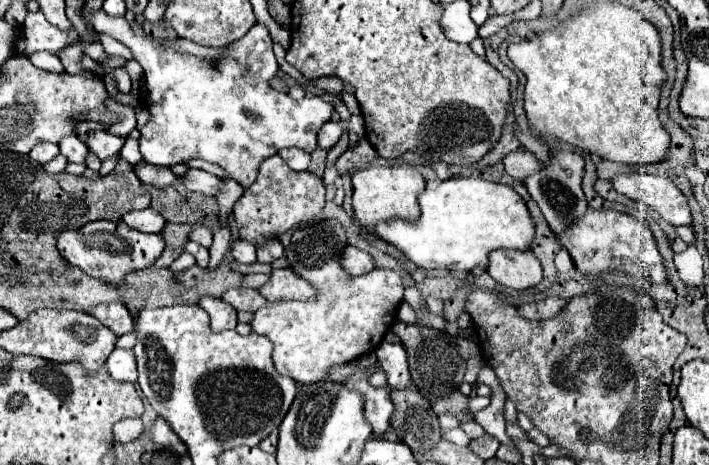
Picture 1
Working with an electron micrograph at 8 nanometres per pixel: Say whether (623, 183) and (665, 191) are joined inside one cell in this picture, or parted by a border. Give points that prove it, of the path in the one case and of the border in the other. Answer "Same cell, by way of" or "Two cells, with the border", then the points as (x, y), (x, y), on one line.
Same cell, by way of (644, 180)

